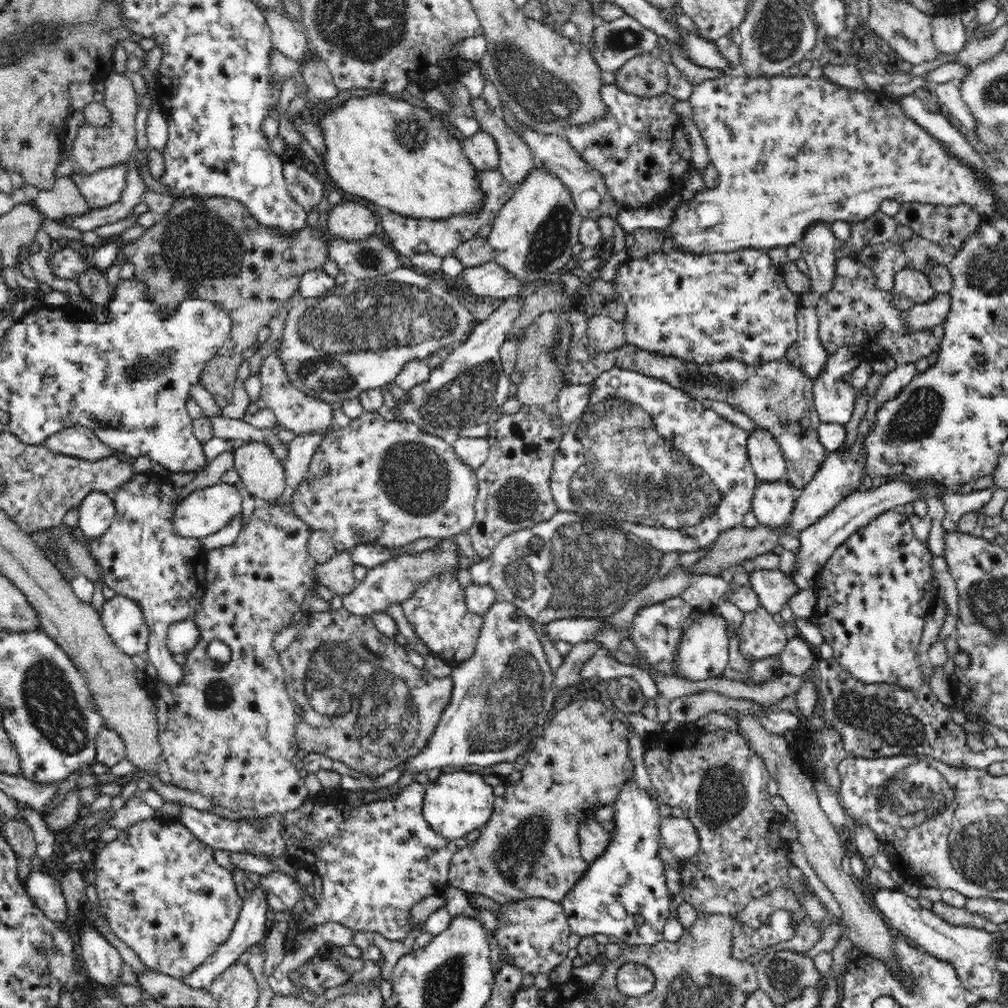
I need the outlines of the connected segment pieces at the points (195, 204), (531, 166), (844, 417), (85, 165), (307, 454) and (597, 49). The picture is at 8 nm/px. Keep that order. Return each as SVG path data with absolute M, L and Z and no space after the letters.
M226 196L195 199L178 197L164 215L157 216L153 226L147 228L138 239L131 240L119 249L115 264L134 264L134 280L143 284L145 302L152 303L163 318L170 318L184 299L207 300L220 305L228 313L231 334L224 346L218 349L216 356L206 363L199 381L212 394L220 409L232 403L238 366L251 351L260 330L267 328L272 316L284 306L286 300L296 294L302 275L312 270L323 270L327 260L327 240L320 227L306 225L292 238L285 238L277 234L276 230L261 226L244 204Z
M471 97L473 121L480 124L479 132L492 134L499 147L498 170L504 178L516 188L532 174L540 163L536 160L530 147L515 135L499 112L488 111L488 104L481 97Z
M843 347L832 356L829 356L830 358L826 360L824 370L820 372L820 376L813 382L813 398L821 422L834 422L844 426L844 424L848 424L854 412L856 397L860 395L860 392L857 391L857 388L852 387L849 382L842 379L844 374L846 375L846 372L848 372L848 364L844 360L850 358L848 356L850 352L858 352L858 349L856 347Z
M113 72L104 80L103 105L110 109L114 122L110 128L96 128L88 124L82 125L78 137L73 142L73 155L76 159L76 169L82 175L91 175L93 172L117 165L118 163L129 162L136 151L136 125L138 104L136 92L132 81L123 74Z
M332 426L330 430L324 431L323 434L306 434L297 435L293 440L288 442L288 456L286 460L281 460L286 476L286 490L282 492L282 496L276 499L275 503L284 506L291 500L294 491L306 479L308 466L310 466L311 458L320 445L324 436L328 436L329 432L334 432L336 427Z
M625 14L595 28L586 47L604 72L614 73L638 56L652 55L658 41L652 30Z

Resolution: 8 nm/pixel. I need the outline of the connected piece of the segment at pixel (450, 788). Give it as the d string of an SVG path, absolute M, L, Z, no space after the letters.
M451 770L426 785L422 802L423 818L433 832L447 840L476 836L493 812L495 796L483 775L471 770Z

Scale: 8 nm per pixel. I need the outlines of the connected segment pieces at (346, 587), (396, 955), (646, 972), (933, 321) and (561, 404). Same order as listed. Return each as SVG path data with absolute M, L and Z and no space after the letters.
M350 551L337 552L330 560L317 564L315 580L327 586L335 594L348 594L354 590L357 583L353 573L354 565Z
M418 924L415 928L410 930L408 936L404 940L388 940L384 938L380 932L374 932L374 946L380 948L384 961L380 966L380 974L383 979L387 981L391 979L393 968L406 954L410 954L415 948L415 940L422 934L423 925Z
M643 965L620 966L616 974L616 987L629 997L641 997L654 988L654 973Z
M938 293L923 303L916 303L904 314L904 326L907 332L931 329L946 320L949 312L949 293Z
M571 384L561 388L558 396L559 422L566 428L572 424L575 417L582 414L589 404L592 384Z

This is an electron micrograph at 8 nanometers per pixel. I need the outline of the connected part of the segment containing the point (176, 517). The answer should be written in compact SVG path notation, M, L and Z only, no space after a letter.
M216 483L191 492L173 509L171 526L180 538L202 539L228 526L242 510L242 495L236 485Z

